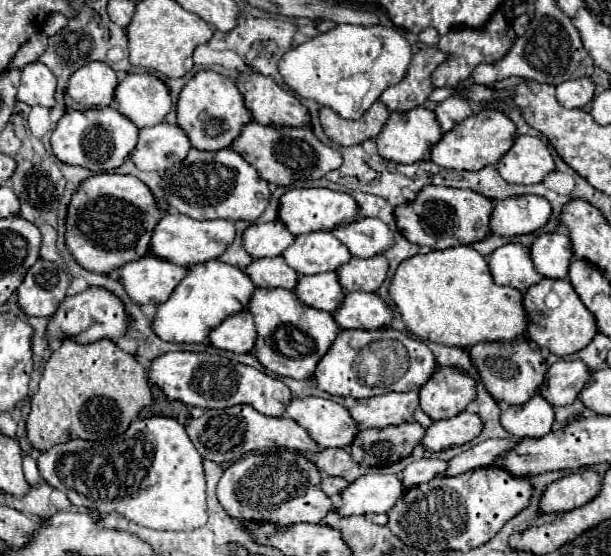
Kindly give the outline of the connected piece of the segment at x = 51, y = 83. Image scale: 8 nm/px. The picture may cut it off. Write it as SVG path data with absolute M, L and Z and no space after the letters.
M35 61L23 67L17 101L29 107L41 105L41 107L53 109L55 107L55 89L57 89L57 79L53 77L53 73L43 63Z

